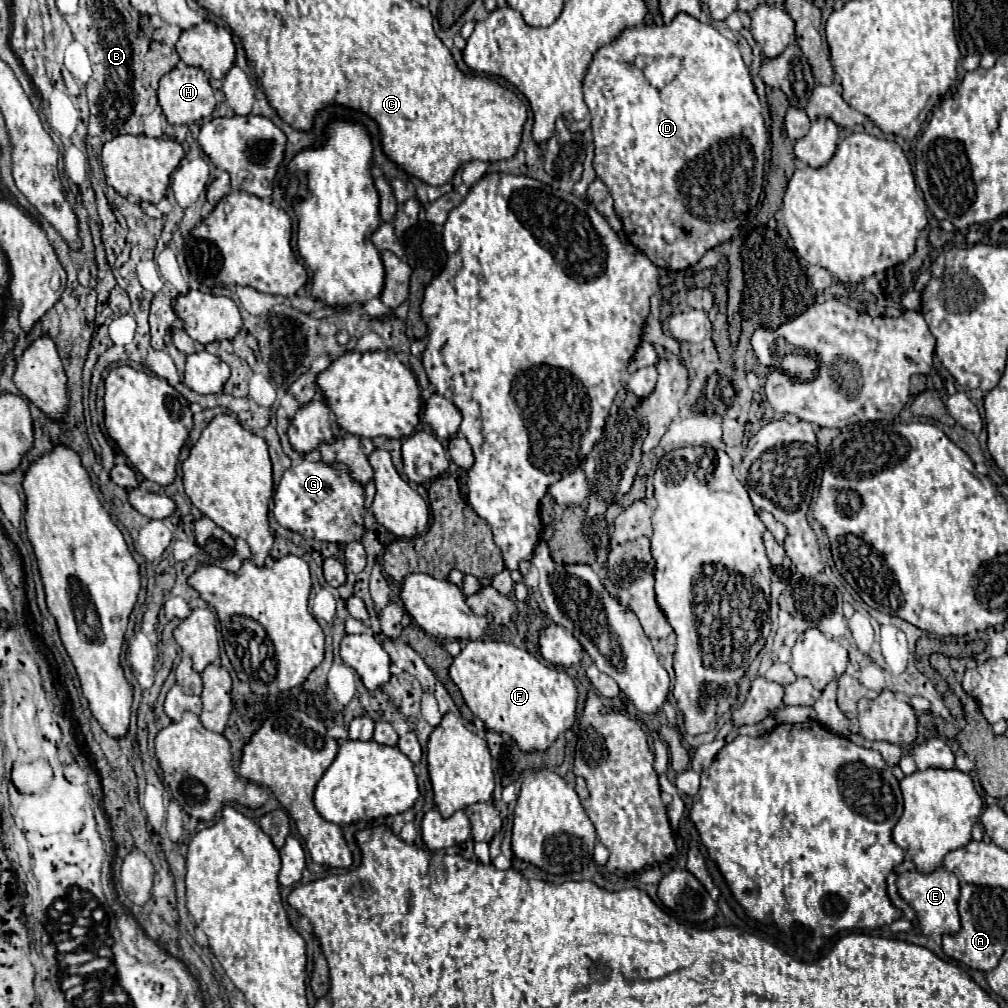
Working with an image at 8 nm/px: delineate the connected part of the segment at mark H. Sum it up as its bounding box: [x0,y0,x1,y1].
[158,61,216,125]

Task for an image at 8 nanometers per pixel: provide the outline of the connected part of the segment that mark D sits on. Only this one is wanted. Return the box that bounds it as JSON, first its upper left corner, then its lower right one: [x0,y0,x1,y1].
[584,13,768,271]

